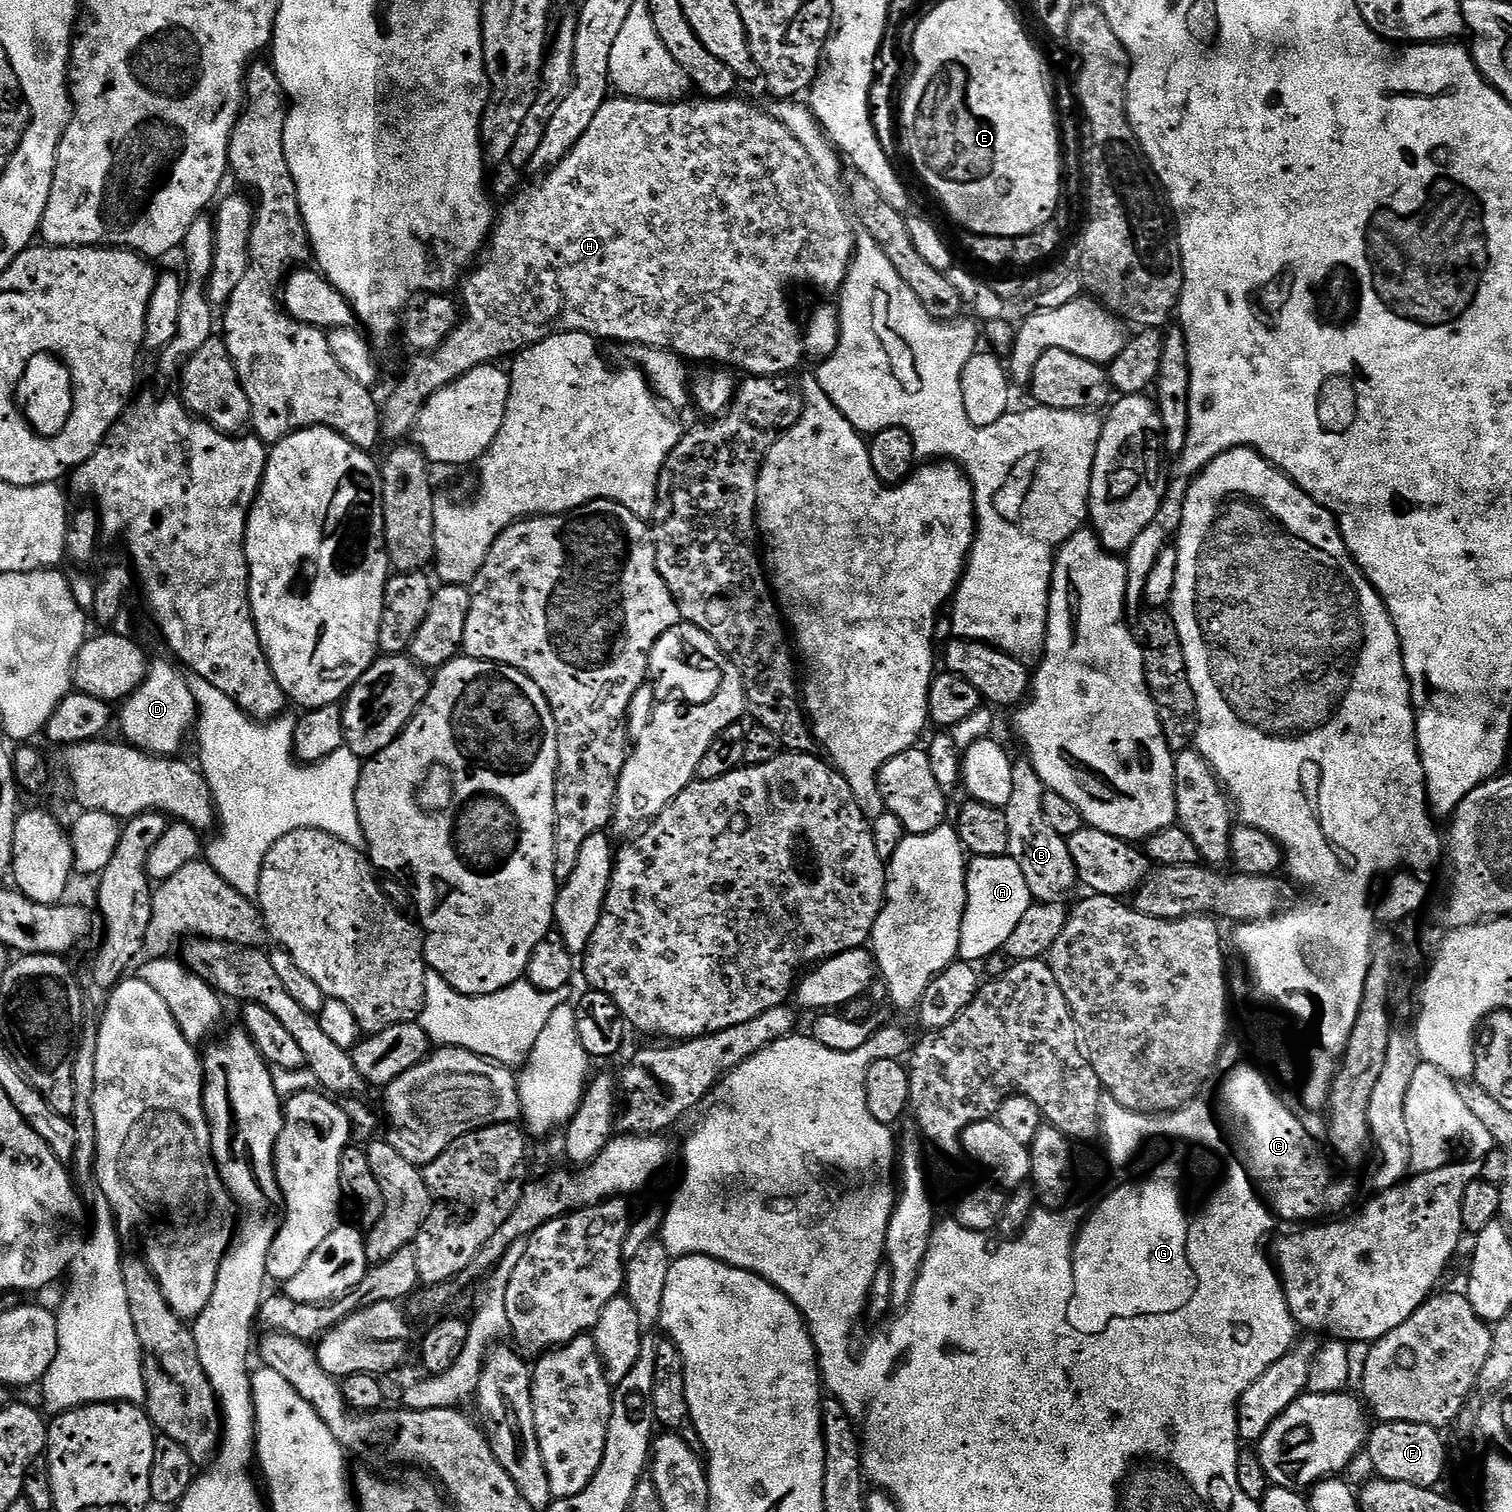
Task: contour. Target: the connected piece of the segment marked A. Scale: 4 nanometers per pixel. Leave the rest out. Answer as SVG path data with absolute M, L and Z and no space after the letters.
M972 856L967 861L966 871L968 877L966 878L966 910L962 918L962 934L960 935L960 955L959 959L967 960L969 962L984 962L989 958L995 957L1001 951L1006 942L1006 938L1010 938L1010 934L1014 934L1014 930L1018 927L1018 922L1022 922L1022 914L1026 914L1026 910L1034 902L1030 894L1030 886L1026 886L1026 878L1022 878L1022 870L1018 870L1018 866L1013 864L1012 857L1007 856Z

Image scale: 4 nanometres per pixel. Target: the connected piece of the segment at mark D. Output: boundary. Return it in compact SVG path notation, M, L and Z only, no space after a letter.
M153 659L149 663L145 680L136 692L123 701L120 709L124 709L118 712L118 724L120 720L120 728L124 731L123 739L132 747L150 752L153 756L175 757L179 753L176 751L183 746L188 731L191 728L193 731L198 713L194 694L190 694L188 676L171 659L168 660Z

